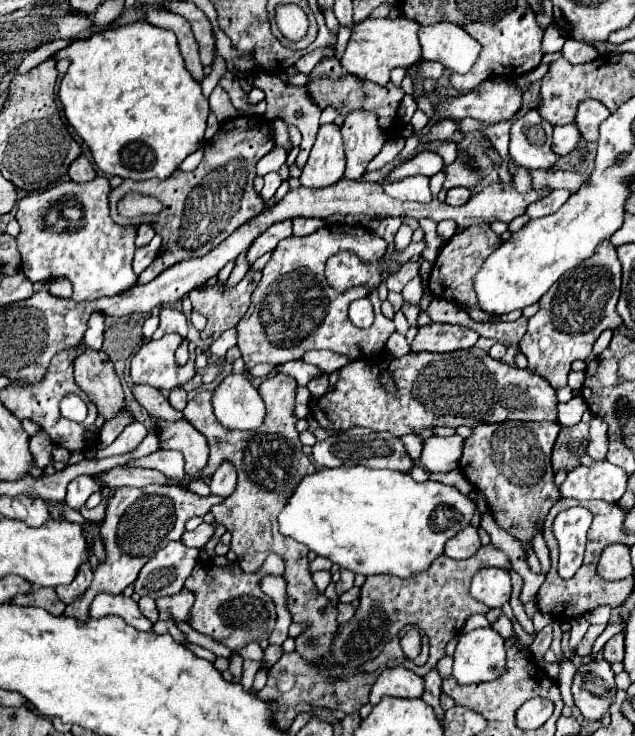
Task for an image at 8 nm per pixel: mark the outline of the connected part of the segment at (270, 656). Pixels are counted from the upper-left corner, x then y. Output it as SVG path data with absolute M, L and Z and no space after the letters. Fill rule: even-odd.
M269 645L264 650L264 663L262 663L261 667L265 670L269 670L273 664L275 664L279 658L283 655L284 651L281 646L277 645Z

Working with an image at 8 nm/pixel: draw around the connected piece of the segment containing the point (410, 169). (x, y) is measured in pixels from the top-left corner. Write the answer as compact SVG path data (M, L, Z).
M421 152L417 154L413 160L397 166L387 180L401 180L405 176L413 176L413 174L423 174L423 176L433 176L437 172L441 172L443 168L443 158L437 152Z

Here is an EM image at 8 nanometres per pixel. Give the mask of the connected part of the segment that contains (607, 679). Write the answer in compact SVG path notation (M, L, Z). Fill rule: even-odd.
M605 660L581 662L573 676L573 700L587 720L601 720L615 698L615 680Z

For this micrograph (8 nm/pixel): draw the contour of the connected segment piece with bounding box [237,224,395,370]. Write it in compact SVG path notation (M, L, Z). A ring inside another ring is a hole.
M331 224L331 228L325 226L303 238L291 236L277 244L269 264L263 268L263 278L253 292L251 306L245 318L237 324L237 346L243 354L247 370L261 362L279 366L291 360L301 360L305 352L317 348L327 348L353 360L359 360L361 356L379 358L383 354L385 342L395 332L395 326L381 314L381 300L377 290L357 288L347 290L345 294L337 294L325 282L325 262L331 254L341 250L353 250L363 262L375 262L385 254L387 242L363 226ZM357 298L369 298L375 306L375 322L367 330L353 326L347 316L349 304Z

